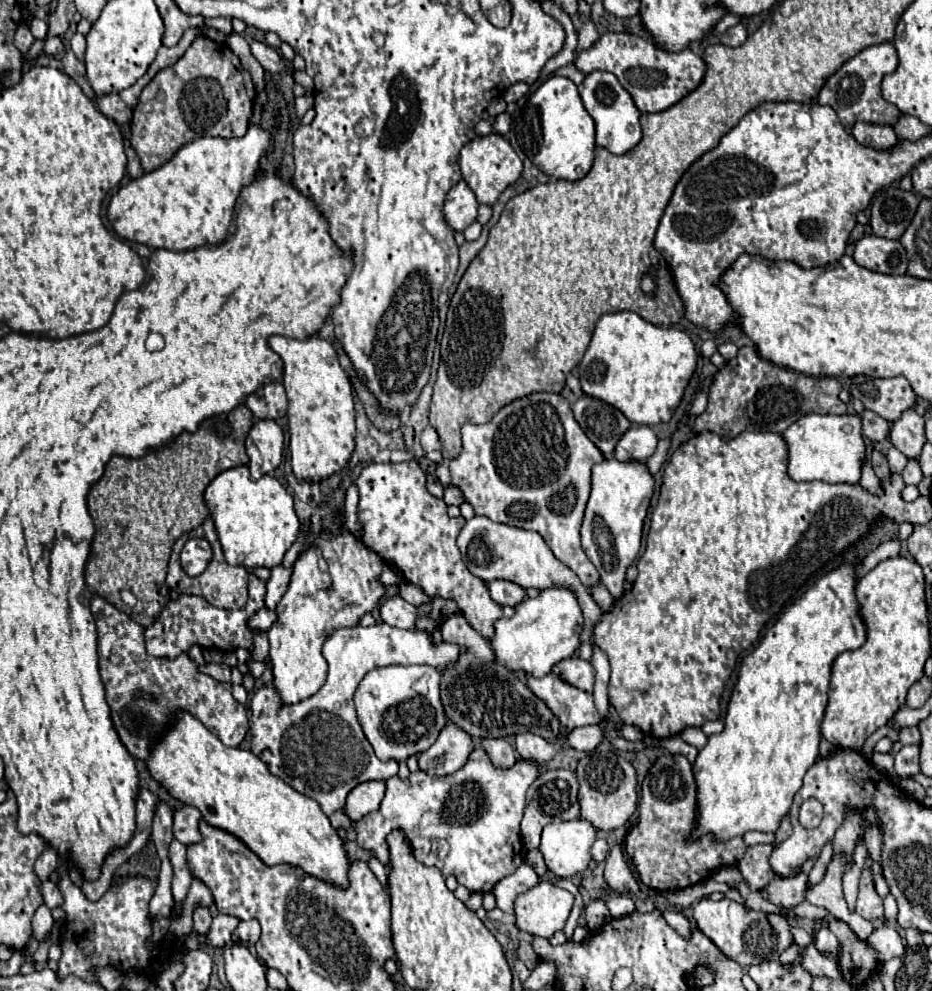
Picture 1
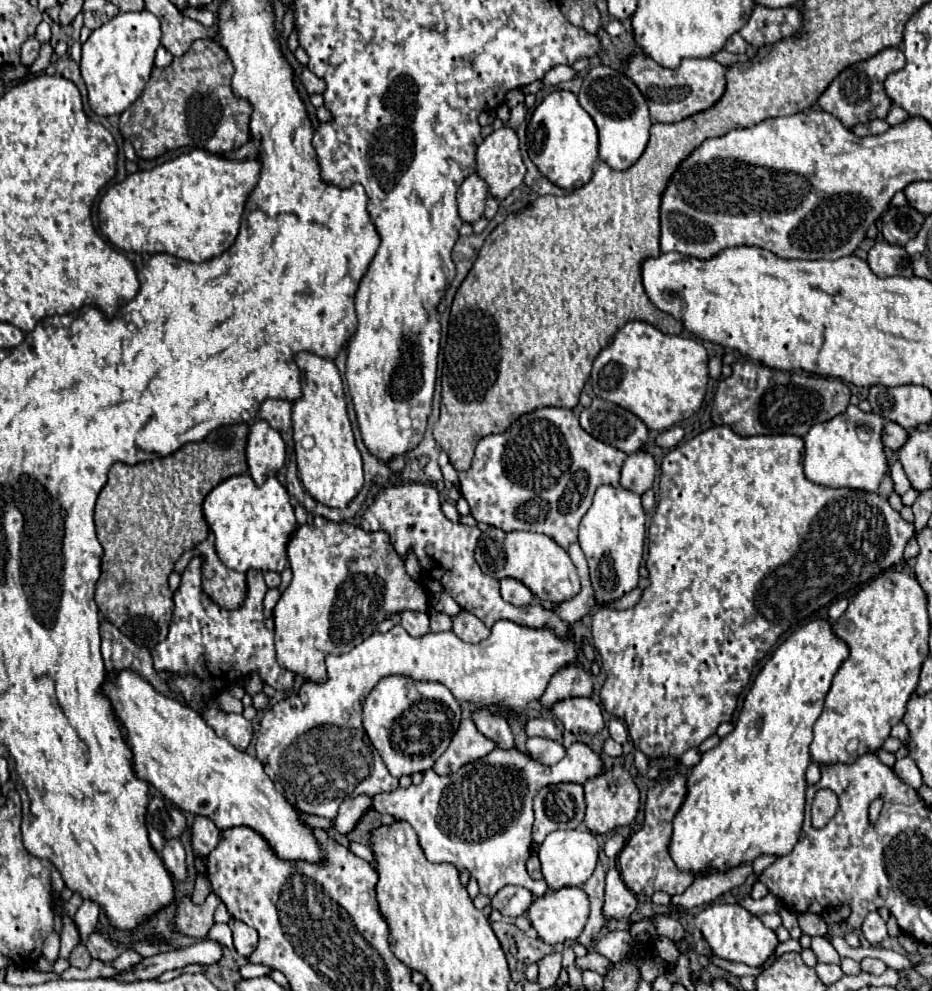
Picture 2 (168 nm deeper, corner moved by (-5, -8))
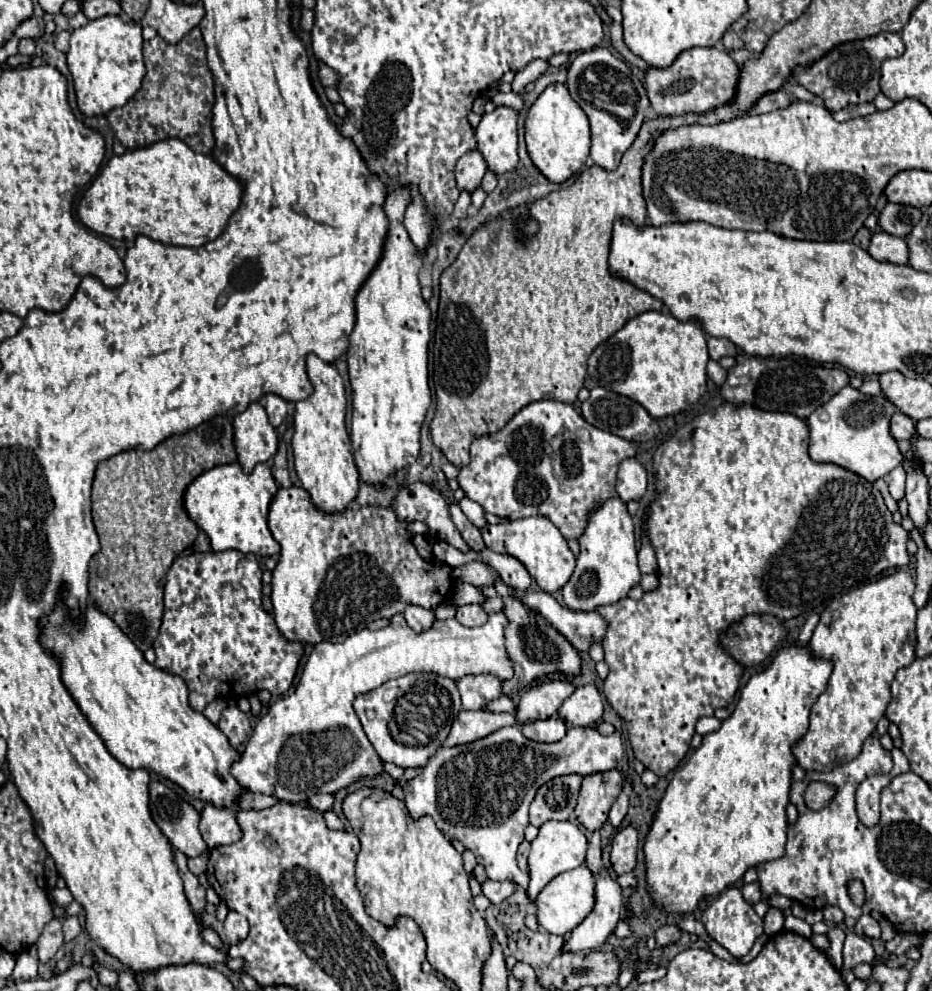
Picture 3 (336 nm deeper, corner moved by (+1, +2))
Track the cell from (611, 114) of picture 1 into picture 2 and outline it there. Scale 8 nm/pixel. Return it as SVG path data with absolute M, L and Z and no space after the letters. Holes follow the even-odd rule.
M606 65L592 67L584 77L578 93L578 101L584 111L594 119L600 135L598 159L614 171L624 171L638 161L648 143L648 129L652 125L648 105L640 89L622 73Z

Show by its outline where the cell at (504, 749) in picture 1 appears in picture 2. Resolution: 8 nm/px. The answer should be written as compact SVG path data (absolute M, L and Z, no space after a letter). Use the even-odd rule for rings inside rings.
M478 707L476 711L472 711L472 719L486 737L490 737L492 741L498 743L498 747L502 747L502 749L514 747L512 731L510 731L508 719L504 719L504 715L496 715L496 711L492 711L488 707Z

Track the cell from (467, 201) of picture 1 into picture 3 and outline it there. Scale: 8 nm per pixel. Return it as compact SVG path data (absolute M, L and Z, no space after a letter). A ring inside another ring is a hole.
M470 151L464 157L460 157L454 173L456 173L456 183L458 183L460 191L468 191L468 193L476 191L486 173L486 161L484 161L482 153Z

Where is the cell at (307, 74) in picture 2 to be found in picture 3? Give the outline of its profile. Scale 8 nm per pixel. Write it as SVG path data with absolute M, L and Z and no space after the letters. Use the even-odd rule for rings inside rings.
M320 65L320 69L318 69L318 79L320 79L320 83L322 83L324 87L336 87L336 83L338 83L336 73L334 73L328 65Z

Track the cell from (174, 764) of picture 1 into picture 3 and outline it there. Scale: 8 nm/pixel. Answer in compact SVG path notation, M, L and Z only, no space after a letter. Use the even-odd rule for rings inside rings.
M56 605L56 609L40 621L42 629L42 645L50 649L58 661L62 661L62 681L70 689L74 701L90 725L94 725L96 733L106 741L108 751L128 769L146 769L152 771L178 787L182 787L190 797L200 799L204 803L212 803L218 809L232 809L238 805L240 797L250 793L230 775L230 767L240 759L240 753L228 743L228 737L210 723L202 713L194 711L188 705L188 689L178 675L166 673L150 665L144 655L136 649L136 645L106 617L94 607L86 611L84 627L76 627L66 617L66 609Z

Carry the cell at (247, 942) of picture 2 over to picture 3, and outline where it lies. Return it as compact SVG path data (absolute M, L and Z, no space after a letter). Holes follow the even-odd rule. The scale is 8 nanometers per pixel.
M228 911L228 917L224 921L224 931L230 945L238 945L248 935L248 919L236 911Z

